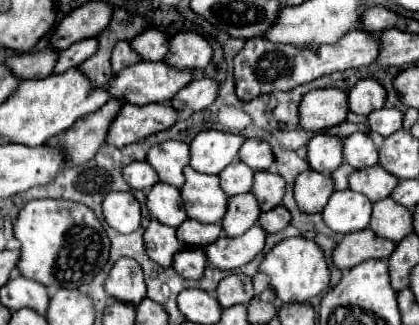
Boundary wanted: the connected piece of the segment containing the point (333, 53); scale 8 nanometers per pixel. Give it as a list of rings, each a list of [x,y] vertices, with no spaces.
[[[365,29],[349,31],[339,43],[321,45],[317,51],[299,49],[287,43],[271,43],[265,37],[247,39],[245,47],[235,55],[233,63],[233,79],[235,79],[235,93],[241,101],[251,101],[259,95],[273,93],[273,91],[289,91],[297,85],[309,83],[319,79],[321,75],[329,75],[333,71],[345,71],[355,67],[371,65],[379,55],[379,37]]]

